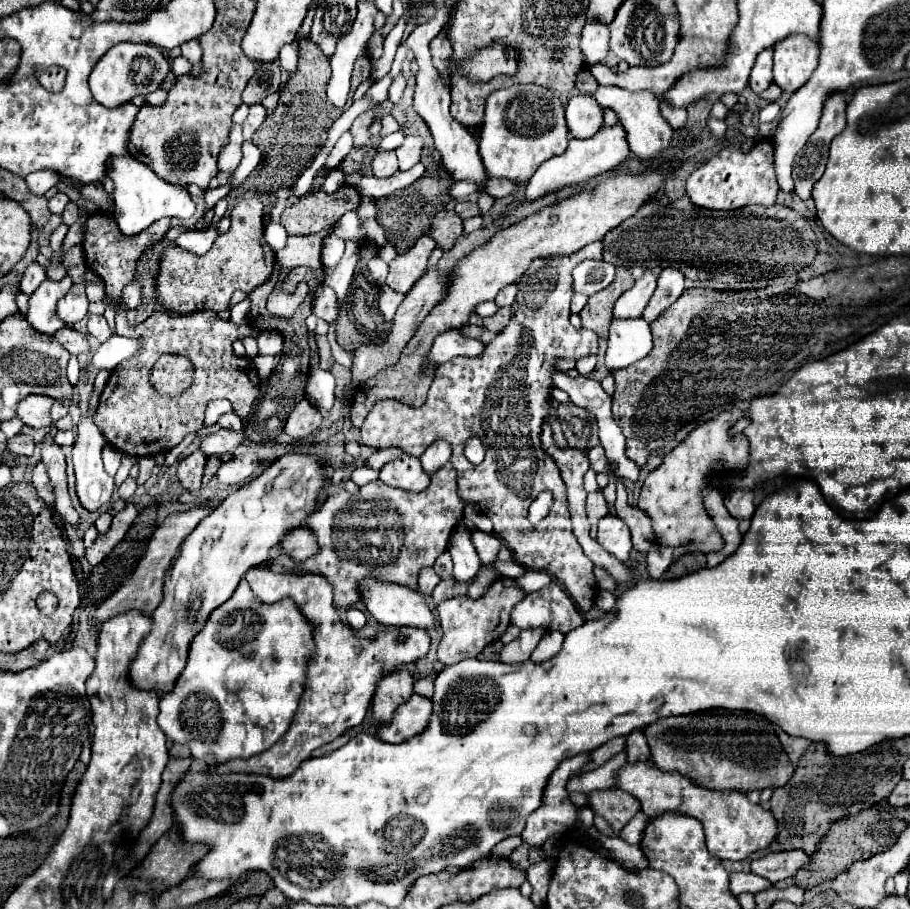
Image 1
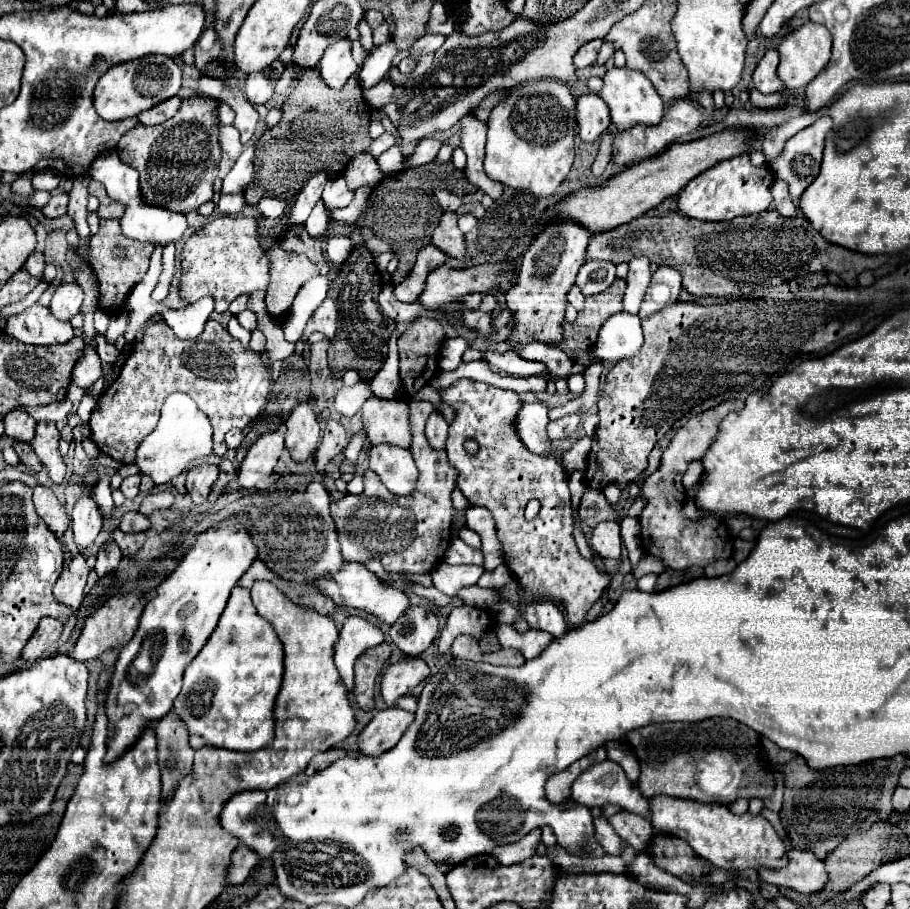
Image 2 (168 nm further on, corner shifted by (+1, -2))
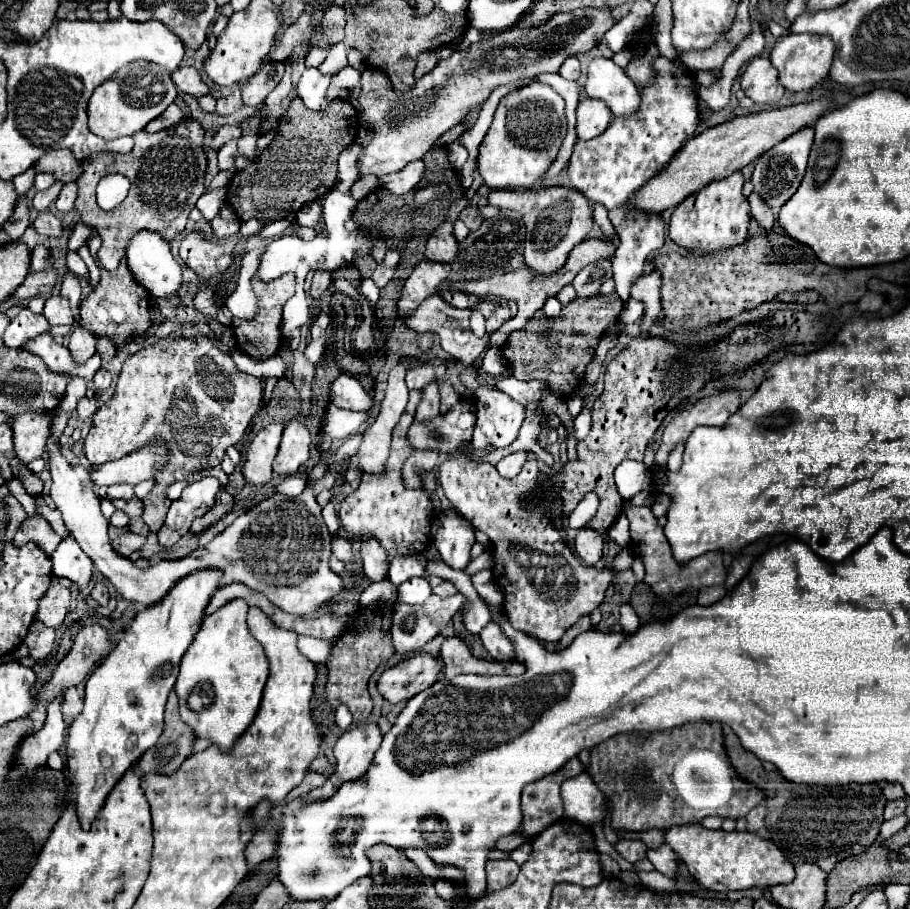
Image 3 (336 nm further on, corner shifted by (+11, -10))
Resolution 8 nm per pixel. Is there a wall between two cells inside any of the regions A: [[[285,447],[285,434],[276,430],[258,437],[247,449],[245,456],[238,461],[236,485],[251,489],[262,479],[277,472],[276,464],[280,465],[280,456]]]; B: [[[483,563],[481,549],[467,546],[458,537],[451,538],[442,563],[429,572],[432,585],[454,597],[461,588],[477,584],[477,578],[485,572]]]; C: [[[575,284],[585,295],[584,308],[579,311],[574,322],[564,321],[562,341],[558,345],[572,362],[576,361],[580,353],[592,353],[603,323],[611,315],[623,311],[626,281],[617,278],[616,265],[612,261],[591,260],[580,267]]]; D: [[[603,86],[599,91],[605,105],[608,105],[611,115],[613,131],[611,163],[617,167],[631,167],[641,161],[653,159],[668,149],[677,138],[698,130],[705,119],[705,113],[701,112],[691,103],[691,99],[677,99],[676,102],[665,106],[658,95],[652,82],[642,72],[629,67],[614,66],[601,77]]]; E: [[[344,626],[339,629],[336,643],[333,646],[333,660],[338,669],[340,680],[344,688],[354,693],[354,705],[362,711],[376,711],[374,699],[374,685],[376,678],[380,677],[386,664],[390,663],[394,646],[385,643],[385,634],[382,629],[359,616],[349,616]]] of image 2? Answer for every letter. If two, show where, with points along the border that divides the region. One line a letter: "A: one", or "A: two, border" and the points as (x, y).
A: one
B: two, border (442, 563), (475, 563), (482, 566)
C: two, border (617, 278), (604, 290), (585, 297)
D: two, border (665, 106), (659, 120), (654, 124), (635, 122), (627, 128), (616, 129)
E: two, border (385, 643), (370, 646), (355, 659), (352, 678), (353, 689)

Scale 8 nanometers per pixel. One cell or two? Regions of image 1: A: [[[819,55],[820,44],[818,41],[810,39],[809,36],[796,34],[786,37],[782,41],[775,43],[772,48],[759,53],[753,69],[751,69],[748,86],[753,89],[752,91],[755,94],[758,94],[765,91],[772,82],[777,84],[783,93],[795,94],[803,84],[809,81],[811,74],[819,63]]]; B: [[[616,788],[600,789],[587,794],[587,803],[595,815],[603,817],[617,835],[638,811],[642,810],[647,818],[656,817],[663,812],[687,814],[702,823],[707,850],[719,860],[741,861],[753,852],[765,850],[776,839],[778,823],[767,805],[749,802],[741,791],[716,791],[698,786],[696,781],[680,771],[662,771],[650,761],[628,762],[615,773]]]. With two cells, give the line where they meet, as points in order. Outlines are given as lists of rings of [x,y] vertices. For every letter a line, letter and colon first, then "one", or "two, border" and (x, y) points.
A: two, border (772, 48), (772, 65), (772, 82)
B: two, border (616, 788), (621, 788), (633, 796), (642, 809)

